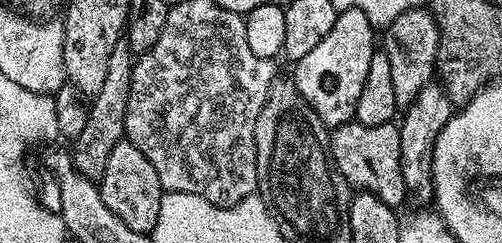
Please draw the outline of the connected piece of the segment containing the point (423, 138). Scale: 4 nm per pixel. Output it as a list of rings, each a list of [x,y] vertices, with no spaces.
[[[441,85],[426,86],[416,96],[411,106],[405,107],[400,118],[400,172],[404,172],[404,188],[408,191],[409,201],[414,204],[430,204],[434,200],[434,185],[432,184],[432,152],[436,144],[436,136],[448,124],[452,113],[452,103]]]

